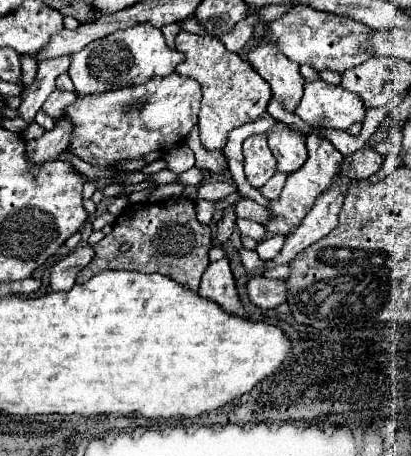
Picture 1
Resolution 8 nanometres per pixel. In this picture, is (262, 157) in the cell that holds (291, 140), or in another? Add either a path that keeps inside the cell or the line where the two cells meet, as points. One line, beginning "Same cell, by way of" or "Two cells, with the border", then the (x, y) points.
Two cells, with the border (268, 135), (268, 146), (269, 149), (273, 152), (273, 155), (276, 159), (276, 171)

